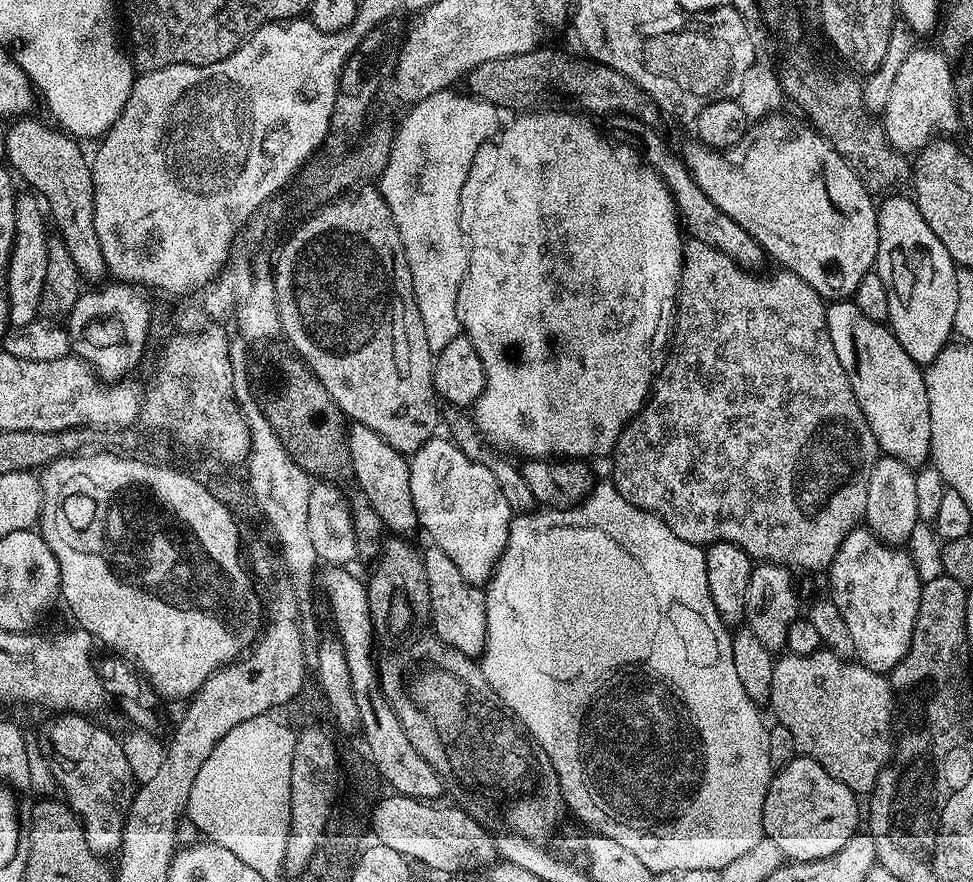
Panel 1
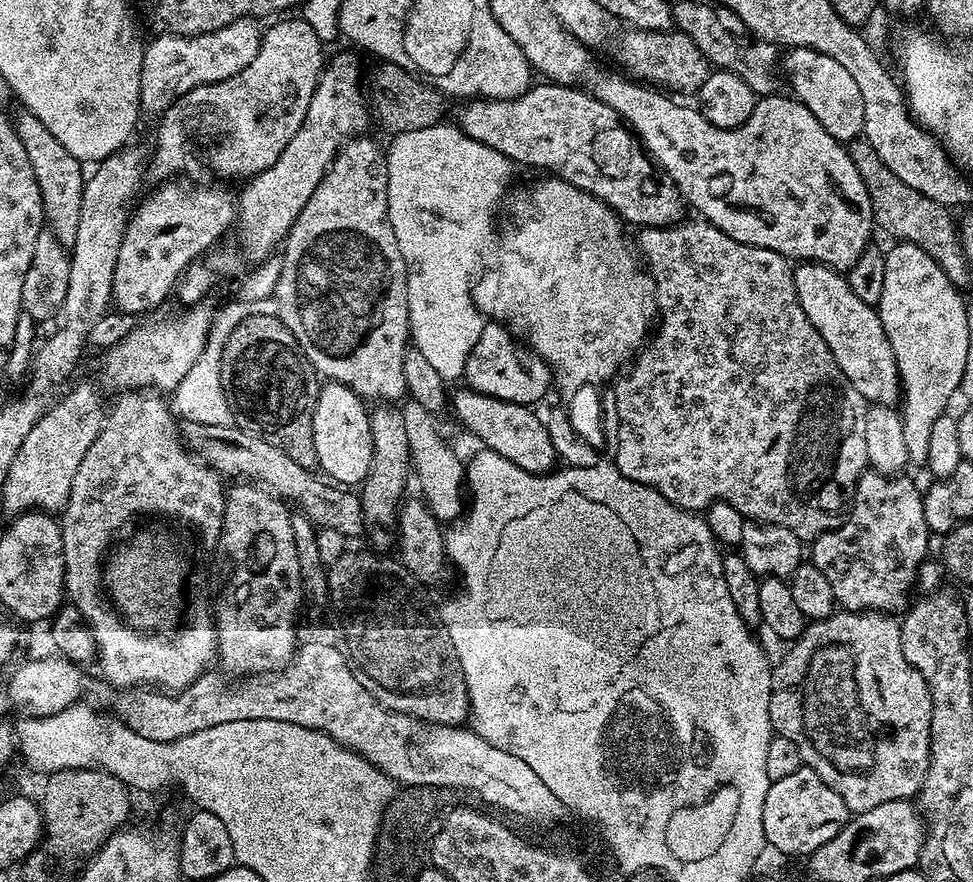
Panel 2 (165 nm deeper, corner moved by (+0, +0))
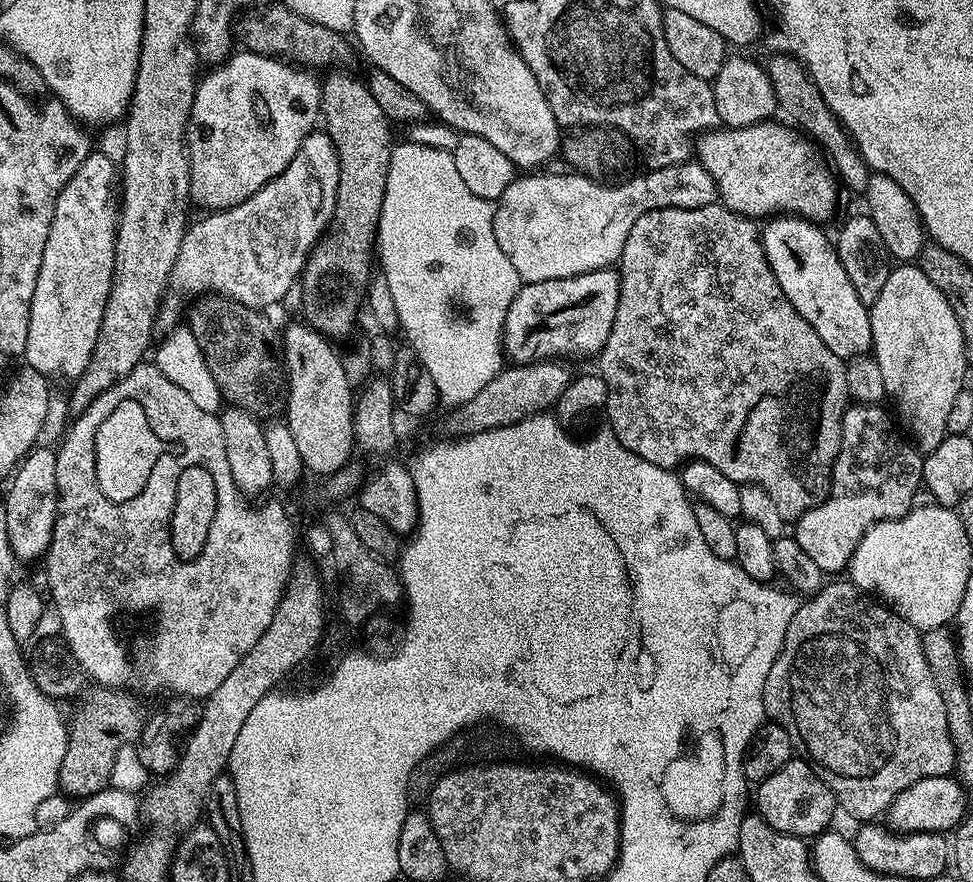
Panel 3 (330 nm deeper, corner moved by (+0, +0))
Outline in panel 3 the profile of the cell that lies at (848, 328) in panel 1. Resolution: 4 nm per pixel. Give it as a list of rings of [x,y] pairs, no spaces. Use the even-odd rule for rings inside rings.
[[[777,214],[763,225],[762,239],[764,242],[764,253],[770,262],[770,270],[774,270],[774,278],[778,278],[778,286],[782,286],[782,294],[790,298],[794,310],[814,326],[814,334],[834,350],[840,359],[847,362],[852,357],[867,353],[872,346],[872,335],[870,334],[870,318],[868,317],[869,305],[863,304],[854,294],[854,286],[850,286],[850,277],[836,253],[835,243],[823,232],[819,223],[805,220],[802,216],[791,214]]]

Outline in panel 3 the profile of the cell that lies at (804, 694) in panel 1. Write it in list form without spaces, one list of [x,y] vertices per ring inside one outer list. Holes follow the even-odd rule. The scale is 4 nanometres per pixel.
[[[836,578],[825,583],[814,596],[809,596],[797,607],[794,618],[790,618],[790,626],[786,630],[786,638],[774,666],[770,666],[770,674],[764,687],[764,710],[775,723],[790,734],[793,749],[822,778],[822,782],[836,797],[836,803],[856,819],[856,822],[872,822],[883,817],[888,807],[914,782],[922,778],[935,776],[951,776],[956,766],[956,751],[950,738],[950,730],[946,726],[946,706],[942,706],[942,694],[938,694],[938,686],[934,682],[934,674],[926,662],[924,644],[919,631],[908,621],[904,621],[892,608],[869,598],[855,584],[844,578]]]

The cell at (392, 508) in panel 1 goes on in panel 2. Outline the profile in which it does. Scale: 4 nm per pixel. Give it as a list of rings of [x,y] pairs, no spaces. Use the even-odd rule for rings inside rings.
[[[331,382],[321,387],[312,411],[314,454],[319,471],[329,481],[340,486],[363,485],[368,471],[371,470],[371,456],[374,454],[369,413],[365,401],[354,394],[354,390]]]

